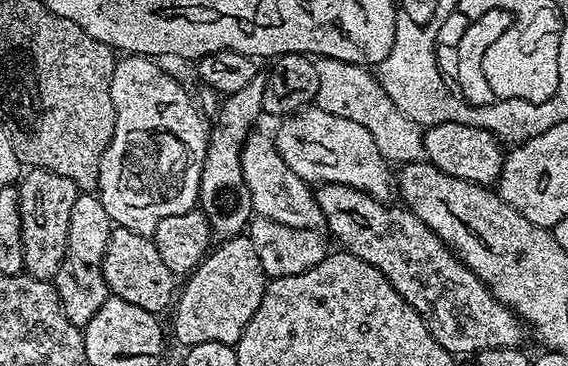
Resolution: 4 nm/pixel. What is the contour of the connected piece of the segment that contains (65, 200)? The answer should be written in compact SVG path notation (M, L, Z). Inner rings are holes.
M35 167L27 172L17 184L24 253L22 265L25 274L50 281L60 269L60 261L64 261L68 225L72 221L72 205L76 205L76 197L80 192L75 183L68 181L68 177L60 177L60 173L46 171L43 167Z

